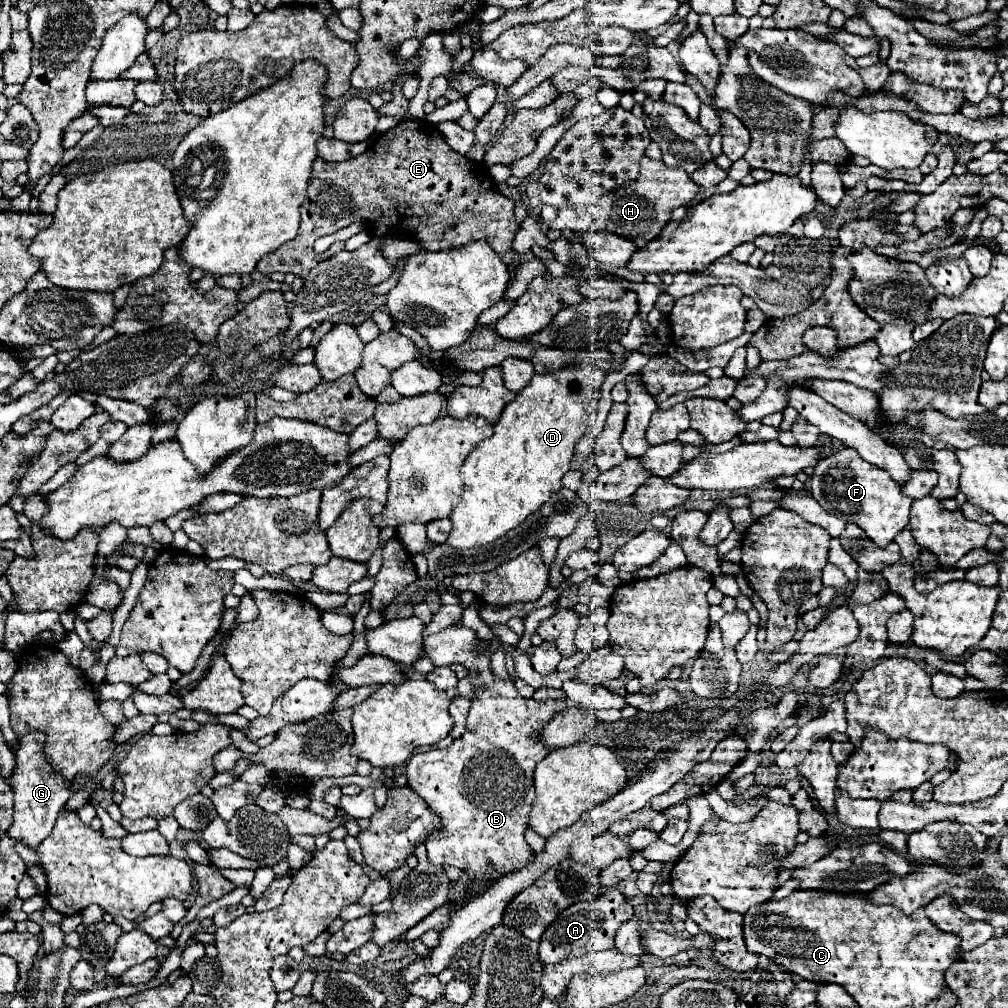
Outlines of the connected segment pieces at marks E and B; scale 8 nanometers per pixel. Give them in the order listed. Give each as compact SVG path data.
M410 118L382 134L364 154L342 164L316 158L308 198L300 212L302 222L298 236L278 248L278 252L264 256L256 270L262 274L292 272L304 278L312 266L332 256L314 254L312 244L352 222L376 226L376 236L412 238L424 250L446 250L484 238L494 244L498 254L512 248L518 230L518 222L512 214L514 202L498 192L488 168L466 160L466 156L458 156L432 122Z
M450 626L424 640L428 658L435 666L457 663L470 668L468 678L476 686L476 698L472 700L468 712L468 728L458 740L442 750L416 754L406 764L408 786L414 788L428 802L428 806L440 816L440 822L444 824L444 832L432 834L426 840L430 862L446 862L466 870L472 876L472 886L466 886L468 896L456 904L464 904L468 902L468 898L476 898L500 876L522 870L534 860L536 852L524 840L534 802L534 766L550 752L550 748L542 742L542 728L552 720L554 712L564 710L564 700L536 702L532 698L522 698L516 692L512 680L496 680L488 666L490 650L476 650L478 642L480 638L476 636L476 632L466 626Z

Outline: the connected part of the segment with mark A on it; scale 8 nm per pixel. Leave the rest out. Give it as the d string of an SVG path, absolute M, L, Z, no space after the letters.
M610 888L606 894L598 896L592 902L576 902L564 912L558 914L558 918L546 928L546 932L540 938L540 948L538 956L542 964L556 964L566 958L574 956L584 956L588 952L602 952L614 948L614 936L618 928L628 922L634 916L632 906L628 900L616 890Z

